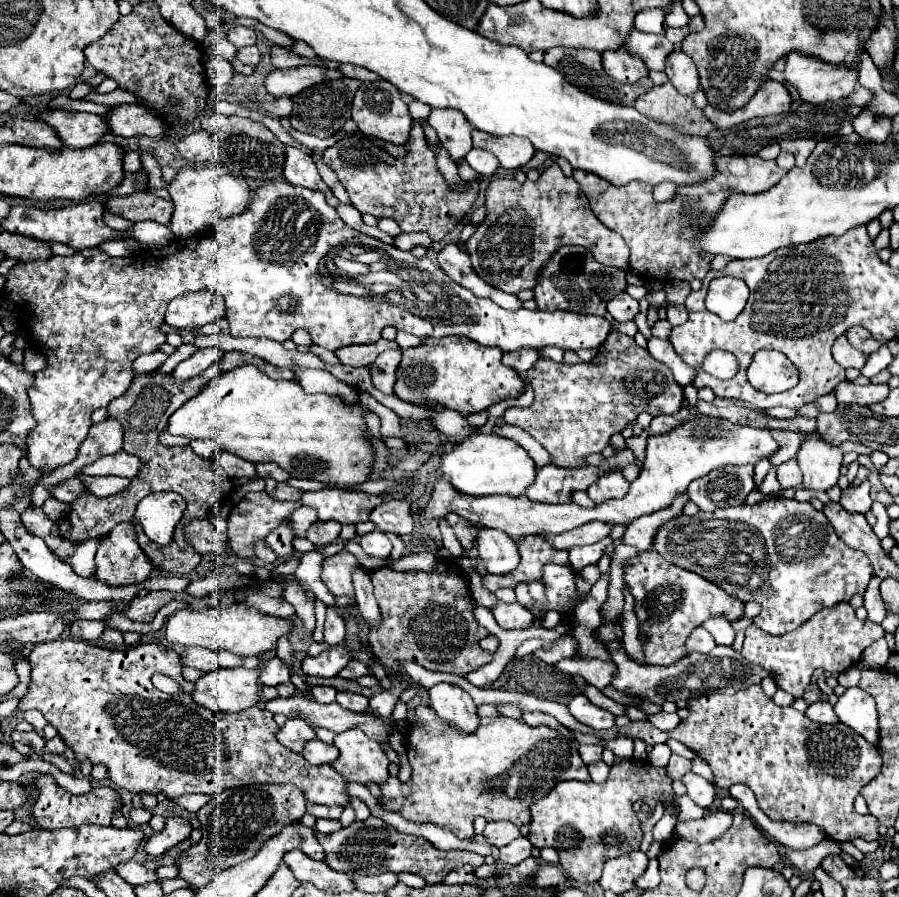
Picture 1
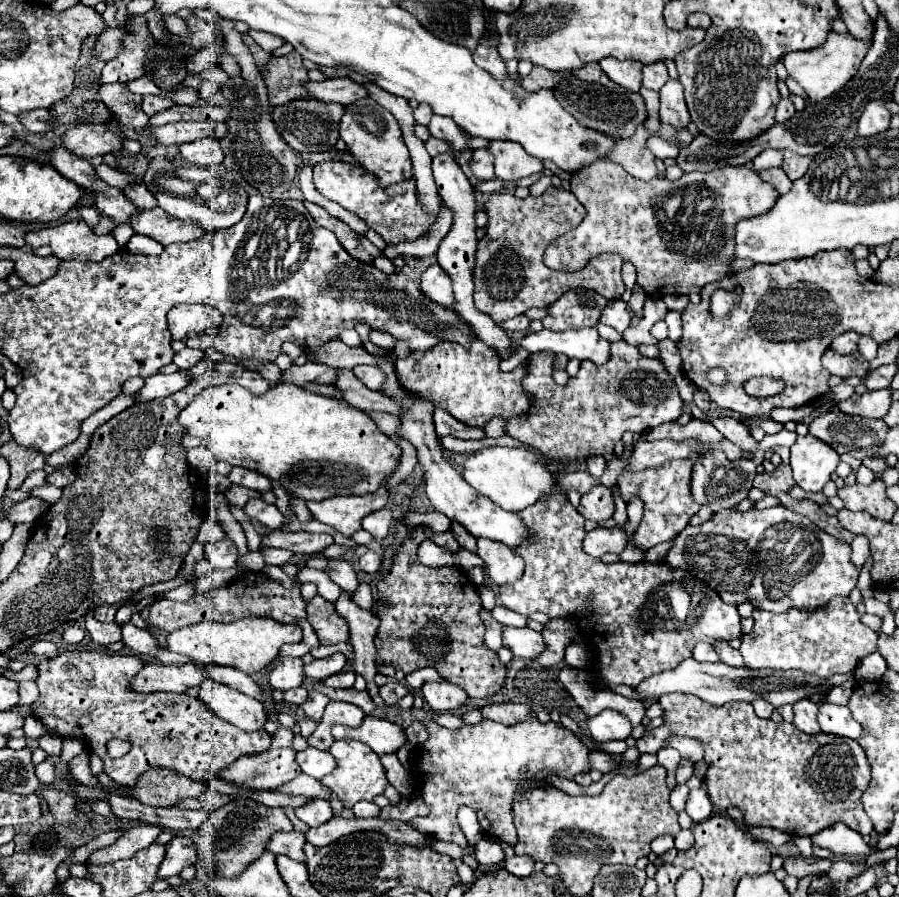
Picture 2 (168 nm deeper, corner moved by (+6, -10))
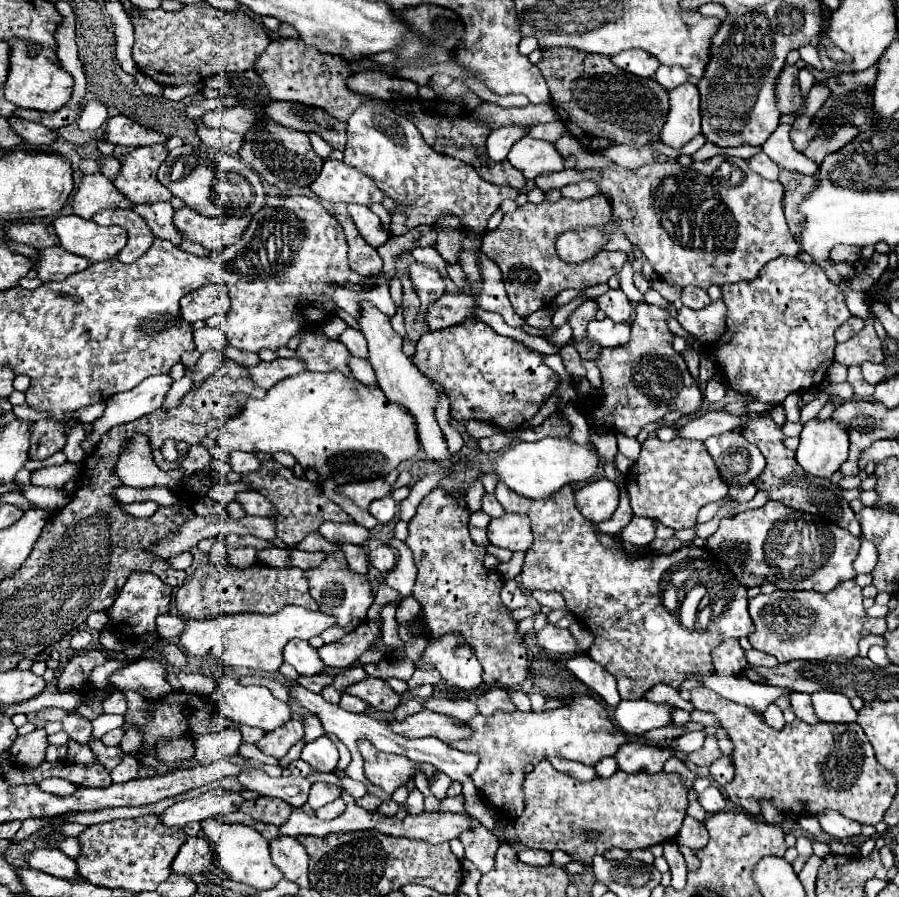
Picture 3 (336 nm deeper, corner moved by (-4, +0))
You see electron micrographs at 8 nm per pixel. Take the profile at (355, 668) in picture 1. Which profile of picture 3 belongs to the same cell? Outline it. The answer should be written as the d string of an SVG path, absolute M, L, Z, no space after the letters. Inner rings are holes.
M353 665L353 667L343 669L339 675L335 675L335 683L333 683L333 687L335 687L339 693L343 693L349 685L363 681L365 677L367 677L367 673L363 671L363 667L361 667L361 665Z

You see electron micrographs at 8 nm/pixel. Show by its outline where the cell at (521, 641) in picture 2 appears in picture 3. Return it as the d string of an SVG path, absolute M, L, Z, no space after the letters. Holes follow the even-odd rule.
M547 625L543 631L535 633L535 641L539 647L553 651L553 653L561 653L561 655L579 653L579 645L577 645L575 637L567 629L557 629L553 625Z

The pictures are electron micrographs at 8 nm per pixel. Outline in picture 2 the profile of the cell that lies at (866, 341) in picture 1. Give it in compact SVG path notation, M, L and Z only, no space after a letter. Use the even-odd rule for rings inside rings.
M853 331L835 337L833 343L831 343L831 349L835 349L837 353L843 353L843 355L849 355L849 353L857 351L857 347L859 347L859 335L853 333Z

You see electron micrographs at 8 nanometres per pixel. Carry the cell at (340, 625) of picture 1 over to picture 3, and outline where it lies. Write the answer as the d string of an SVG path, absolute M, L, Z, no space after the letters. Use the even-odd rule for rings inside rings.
M341 551L325 553L325 561L319 567L305 569L303 575L305 575L307 583L309 583L311 597L319 605L319 611L323 611L327 615L335 615L337 617L337 625L347 625L353 619L363 619L367 615L367 609L371 607L371 603L375 599L367 575L353 573L349 569L347 559L345 559L345 555Z

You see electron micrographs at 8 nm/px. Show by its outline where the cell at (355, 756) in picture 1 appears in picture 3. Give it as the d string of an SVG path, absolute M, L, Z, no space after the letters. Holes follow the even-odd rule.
M367 739L359 741L359 751L365 761L365 777L381 787L385 793L393 793L401 785L405 785L409 779L413 779L419 771L425 773L427 781L433 781L437 775L437 769L427 763L415 763L407 757L383 753L375 749Z

